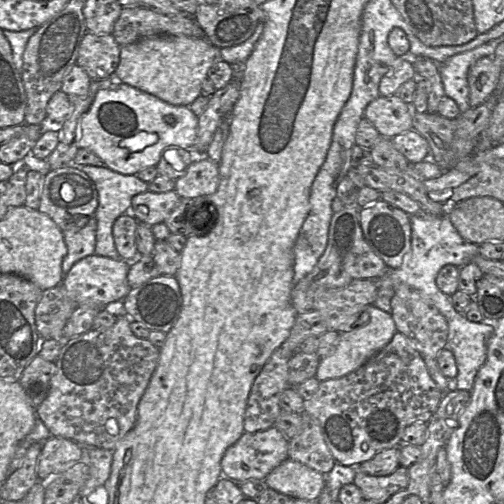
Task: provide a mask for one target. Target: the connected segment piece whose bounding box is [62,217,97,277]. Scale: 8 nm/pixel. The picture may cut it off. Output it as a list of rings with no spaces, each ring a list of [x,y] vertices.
[[[92,217],[80,230],[62,232],[67,246],[67,254],[62,261],[62,273],[64,277],[77,261],[94,254],[97,220]]]

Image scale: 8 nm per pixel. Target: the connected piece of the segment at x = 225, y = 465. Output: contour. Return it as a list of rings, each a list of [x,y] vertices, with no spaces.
[[[275,427],[255,433],[244,432],[240,439],[226,450],[222,458],[222,477],[226,477],[236,483],[249,479],[264,480],[273,469],[289,458],[288,440]]]

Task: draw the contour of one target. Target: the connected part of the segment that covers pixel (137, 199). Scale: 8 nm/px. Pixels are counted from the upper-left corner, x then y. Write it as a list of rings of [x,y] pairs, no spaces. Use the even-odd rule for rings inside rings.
[[[148,190],[132,198],[130,211],[138,222],[153,226],[164,223],[179,200],[180,197],[175,190],[165,193]]]

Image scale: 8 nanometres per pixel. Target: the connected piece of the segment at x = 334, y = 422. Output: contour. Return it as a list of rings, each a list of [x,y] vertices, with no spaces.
[[[396,332],[391,341],[363,366],[341,378],[328,379],[319,383],[313,396],[304,400],[305,412],[318,420],[336,463],[357,467],[372,459],[382,450],[399,447],[404,430],[414,423],[428,423],[438,409],[444,396],[431,378],[424,357],[400,332]]]

